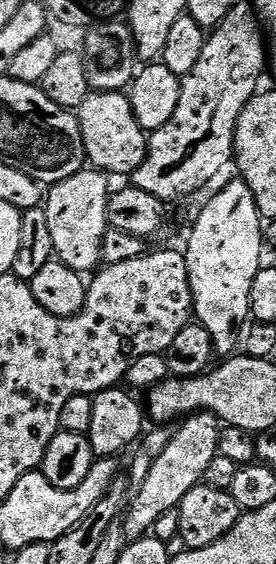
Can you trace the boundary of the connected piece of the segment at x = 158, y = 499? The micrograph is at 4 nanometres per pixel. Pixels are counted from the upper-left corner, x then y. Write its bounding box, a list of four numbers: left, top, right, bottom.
[122,412,221,541]

